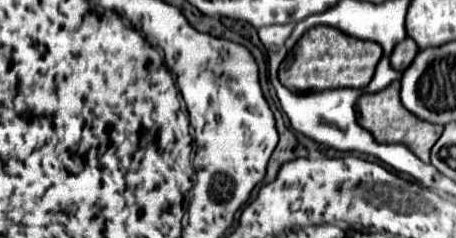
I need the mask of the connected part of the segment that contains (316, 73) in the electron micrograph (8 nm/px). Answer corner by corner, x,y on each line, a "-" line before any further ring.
318,25
304,33
294,49
286,55
286,61
280,65
278,77
286,89
292,89
292,93
310,93
340,87
364,89
370,83
380,57
382,47
378,43
348,37
334,27

